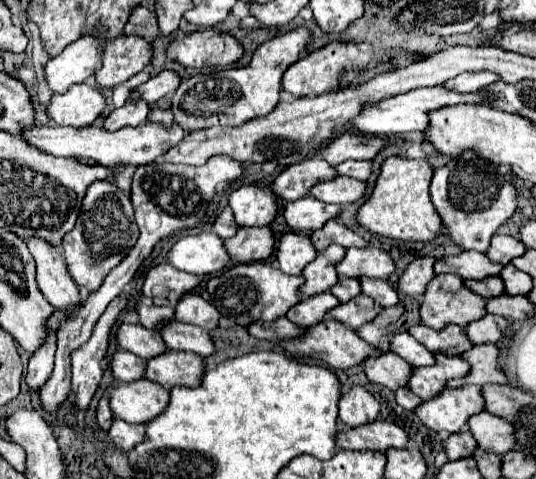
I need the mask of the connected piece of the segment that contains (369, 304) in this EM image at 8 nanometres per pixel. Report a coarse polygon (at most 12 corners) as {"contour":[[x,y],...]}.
{"contour":[[367,295],[337,305],[329,317],[359,329],[379,307]]}

